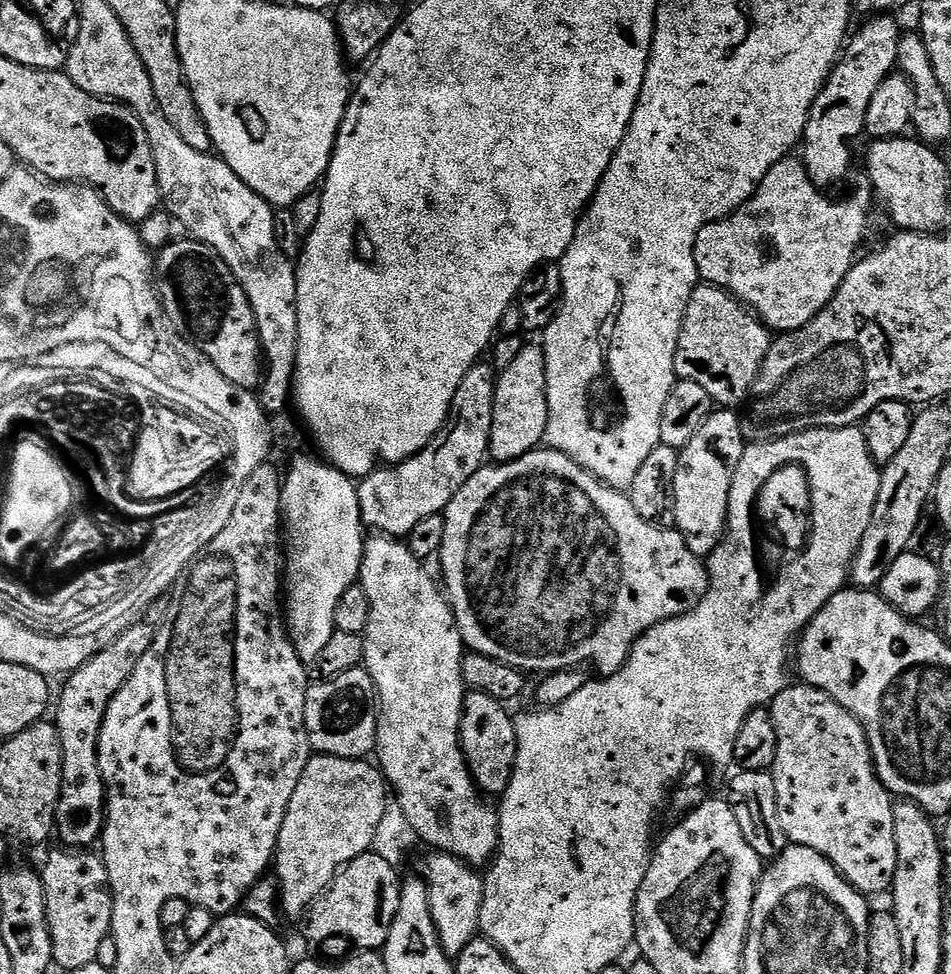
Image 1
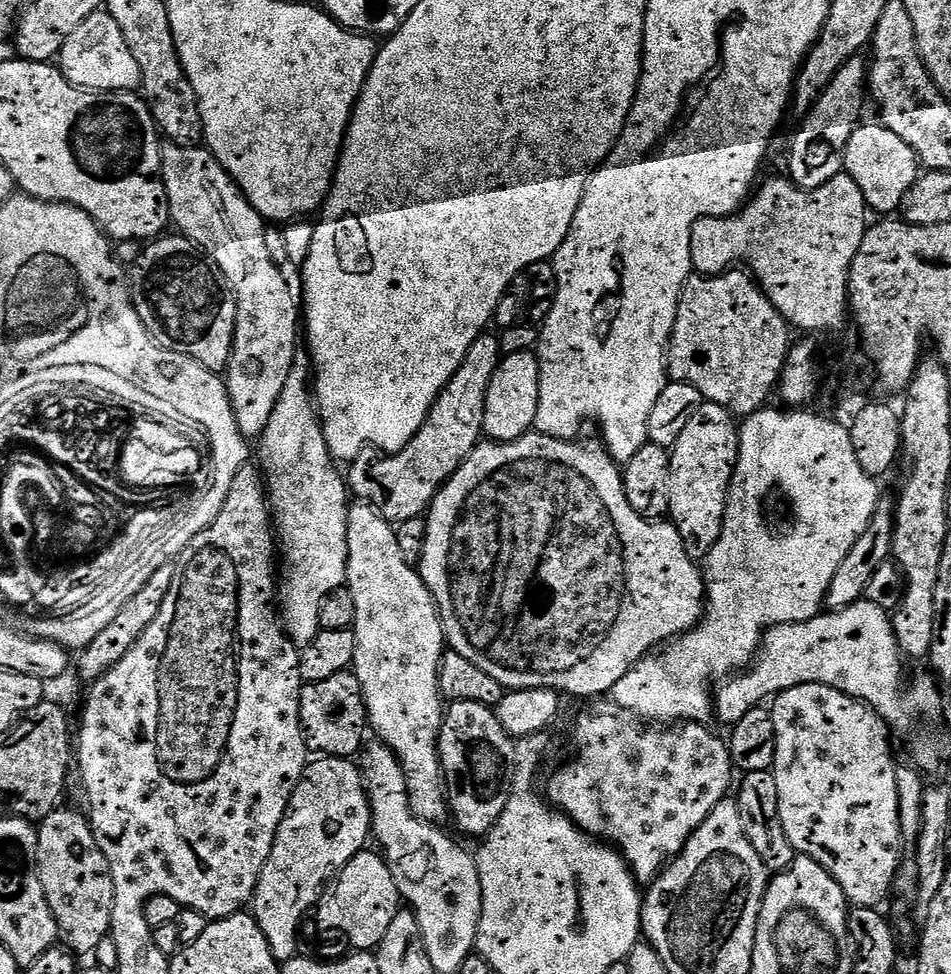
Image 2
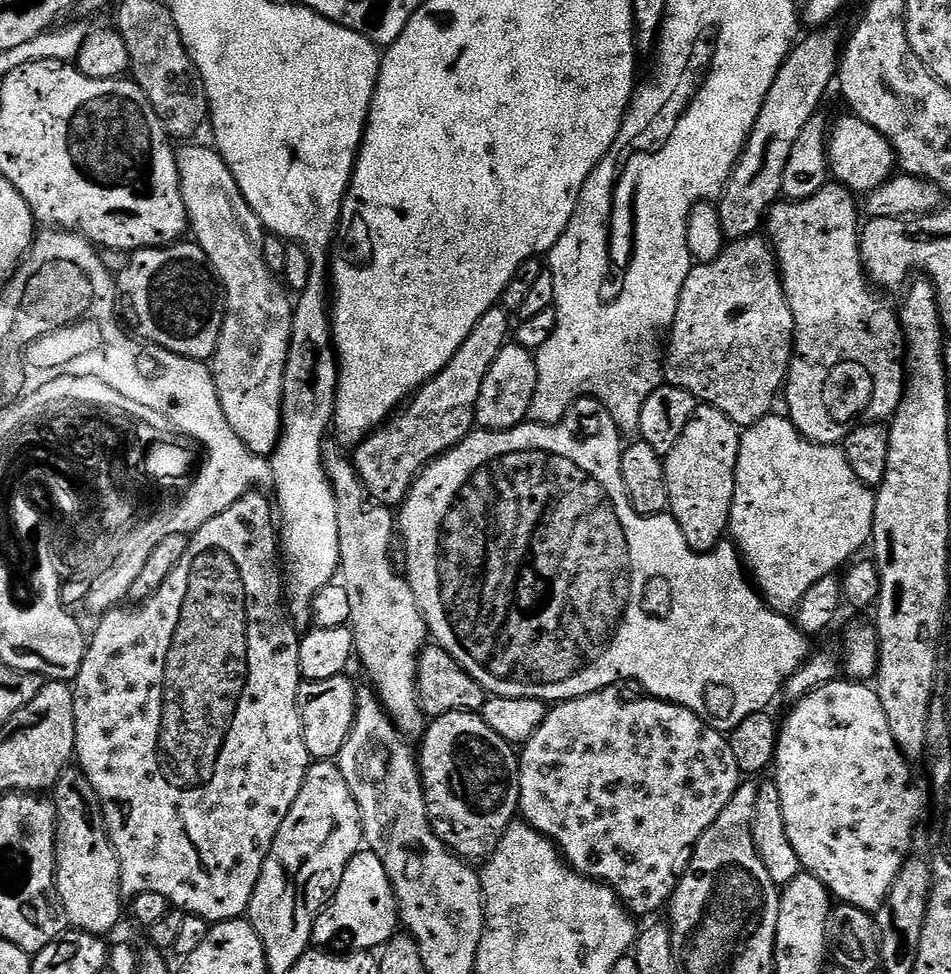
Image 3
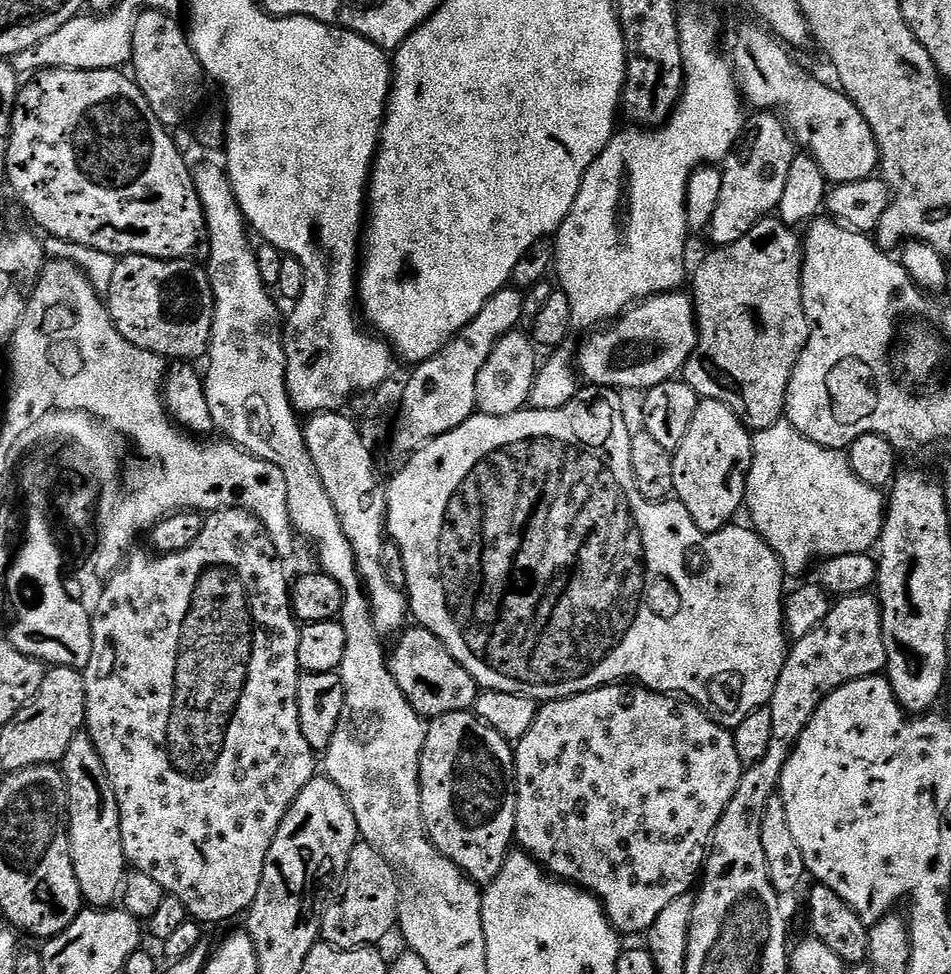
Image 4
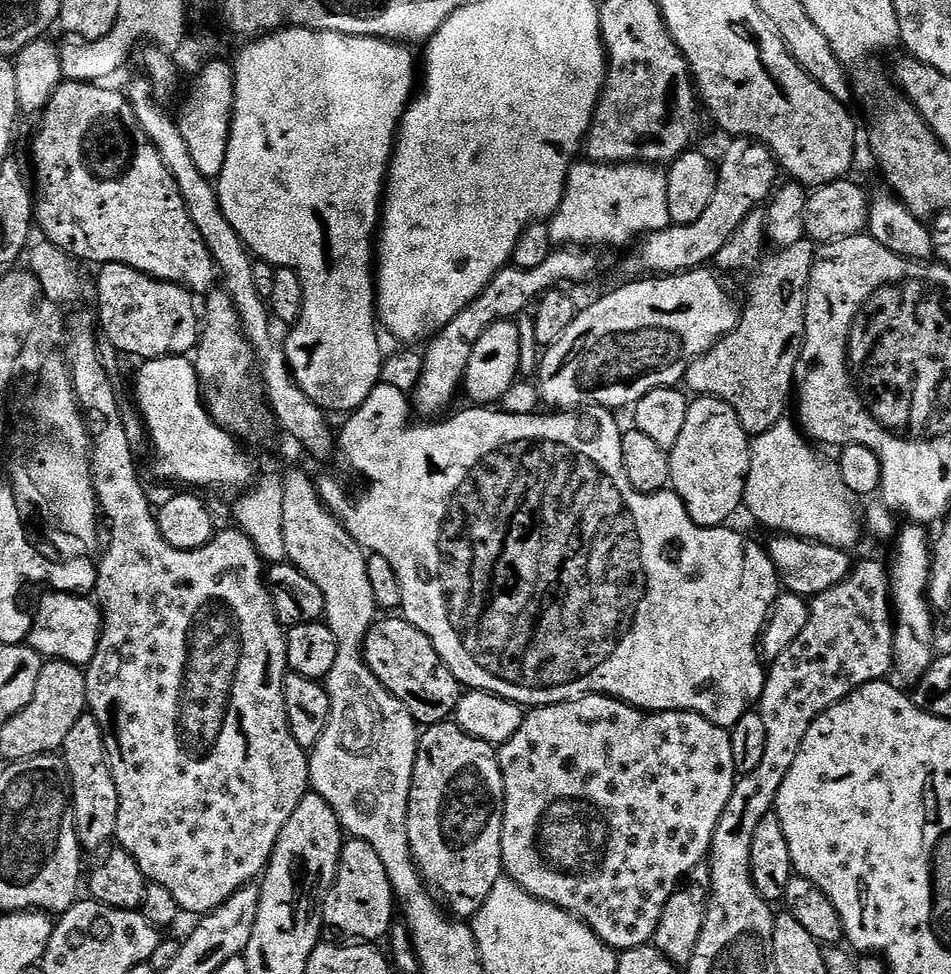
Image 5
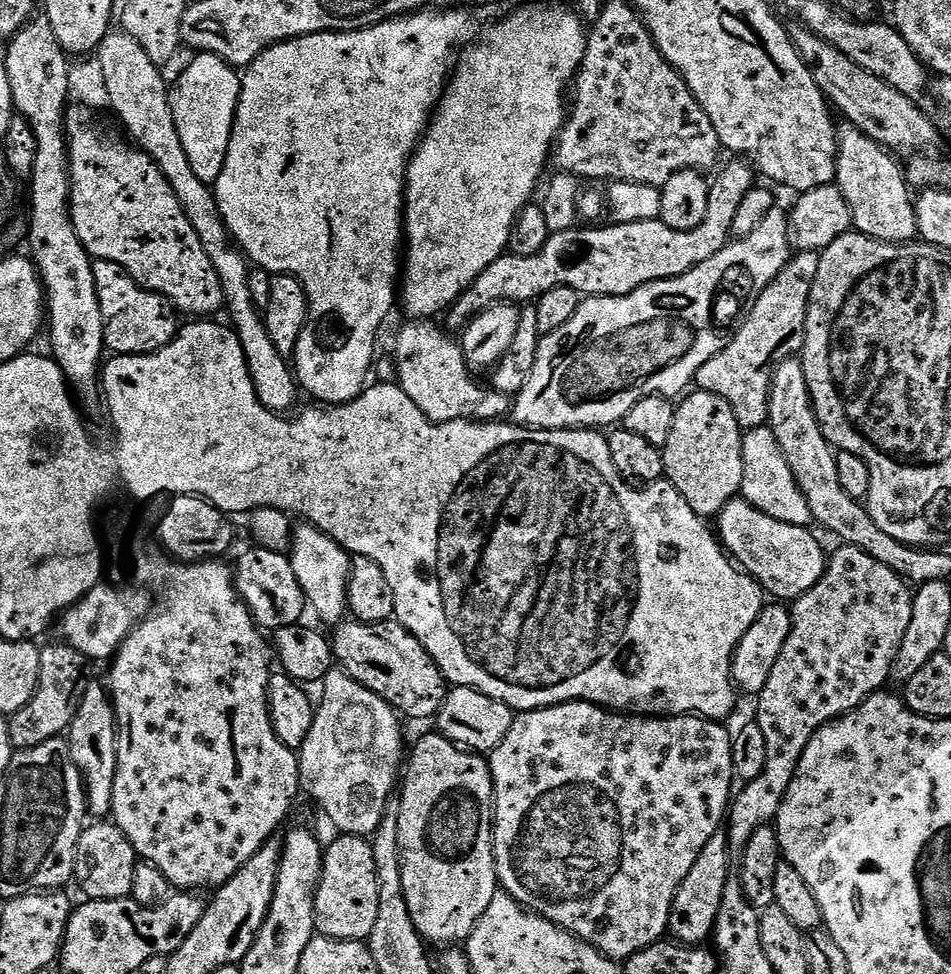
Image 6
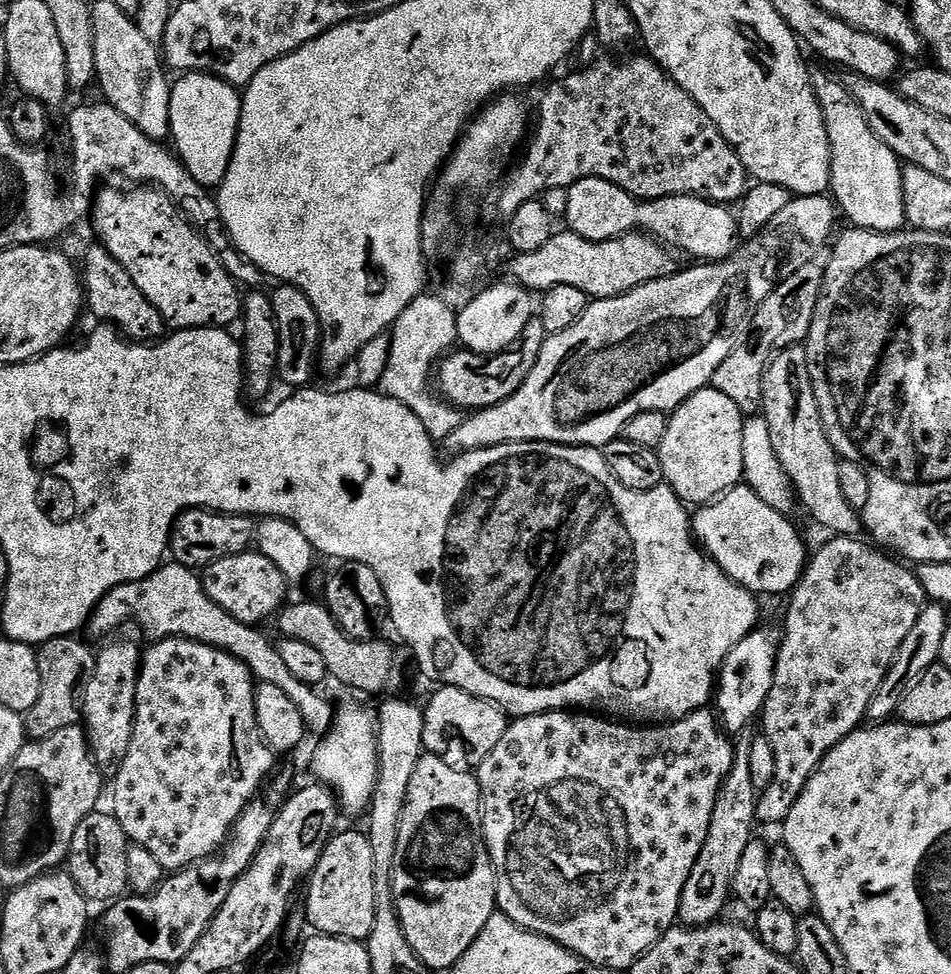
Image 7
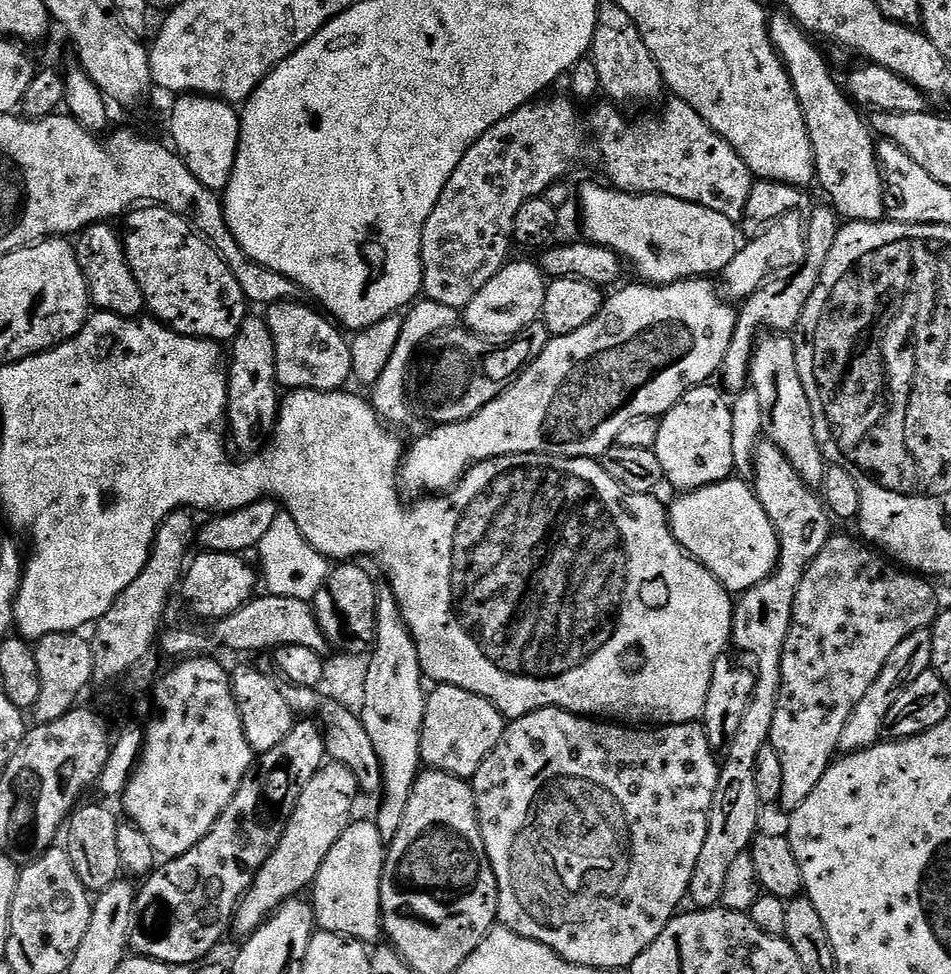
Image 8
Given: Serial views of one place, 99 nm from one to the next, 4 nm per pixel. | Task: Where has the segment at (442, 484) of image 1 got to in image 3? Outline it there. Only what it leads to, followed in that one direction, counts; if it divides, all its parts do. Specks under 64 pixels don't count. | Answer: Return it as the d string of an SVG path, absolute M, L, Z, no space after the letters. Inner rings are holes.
M500 306L489 310L478 322L478 326L470 334L470 338L466 338L466 342L462 342L458 354L454 354L451 362L435 378L427 380L411 399L387 421L383 430L371 433L355 445L356 473L359 474L360 481L367 488L368 495L373 496L379 504L385 506L403 505L404 499L408 497L408 491L412 488L412 483L416 481L417 476L437 456L443 456L444 453L455 448L457 444L461 444L472 433L476 424L476 403L482 390L482 382L486 378L494 358L498 358L498 354L510 340L508 319L510 319L509 313Z

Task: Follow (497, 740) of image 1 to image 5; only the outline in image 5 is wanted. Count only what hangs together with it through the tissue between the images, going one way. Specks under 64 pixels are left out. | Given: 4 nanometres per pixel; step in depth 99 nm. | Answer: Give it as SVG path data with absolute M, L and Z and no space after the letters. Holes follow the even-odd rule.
M454 722L427 725L416 742L414 774L408 798L408 849L425 885L435 889L438 896L440 891L439 899L446 908L448 903L447 911L453 917L475 916L490 890L494 890L494 882L502 878L500 831L503 817L504 783L497 749L485 740L466 734Z

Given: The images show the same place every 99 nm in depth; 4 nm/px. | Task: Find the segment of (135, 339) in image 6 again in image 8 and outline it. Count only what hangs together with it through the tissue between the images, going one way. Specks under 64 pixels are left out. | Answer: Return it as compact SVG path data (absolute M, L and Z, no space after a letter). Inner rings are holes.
M97 222L88 225L74 240L74 251L78 266L88 283L88 295L91 303L99 311L113 312L119 316L136 318L145 311L144 295L134 278L124 256L124 245L121 237L108 222Z

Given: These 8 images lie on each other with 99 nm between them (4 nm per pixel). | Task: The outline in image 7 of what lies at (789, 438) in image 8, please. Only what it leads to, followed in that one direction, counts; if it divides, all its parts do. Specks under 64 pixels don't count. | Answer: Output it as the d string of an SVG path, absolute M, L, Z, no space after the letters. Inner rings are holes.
M791 351L786 352L780 352L779 355L772 358L772 360L769 361L768 368L764 372L764 378L763 378L763 386L762 386L762 398L763 402L760 407L761 415L764 417L764 421L767 424L767 429L770 431L770 442L772 447L774 447L775 454L778 456L778 460L783 466L783 470L785 470L788 480L791 481L793 484L793 489L797 495L797 499L799 500L799 503L812 514L813 518L824 528L826 528L828 533L835 534L839 536L856 536L859 535L862 530L862 520L859 516L859 513L857 512L857 509L852 507L852 504L846 502L846 498L842 498L842 490L841 486L839 485L838 481L838 466L840 457L837 455L835 450L833 450L833 444L829 442L828 436L824 432L824 424L821 422L821 418L819 416L819 413L813 412L814 408L814 402L811 397L805 396L805 398L799 398L798 396L798 388L801 384L801 382L804 382L804 378L800 369L800 372L798 369L794 368L794 362L792 360L793 353Z

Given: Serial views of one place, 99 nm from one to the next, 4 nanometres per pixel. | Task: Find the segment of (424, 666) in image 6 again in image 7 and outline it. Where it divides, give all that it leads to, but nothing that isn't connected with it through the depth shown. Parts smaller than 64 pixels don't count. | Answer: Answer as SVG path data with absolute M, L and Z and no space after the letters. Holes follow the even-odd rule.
M304 600L301 604L285 603L275 617L274 623L285 640L298 640L314 646L328 667L329 677L348 688L357 688L360 692L373 692L383 697L385 694L396 694L404 684L404 660L400 652L392 644L387 644L381 638L356 640L336 624L336 619L323 603L311 604ZM383 692L388 692L384 693Z

